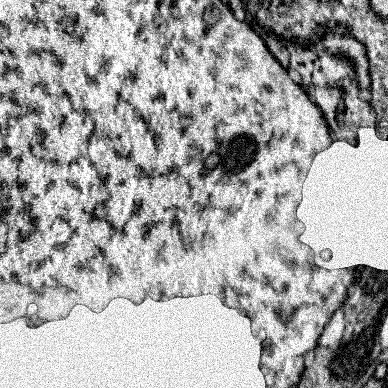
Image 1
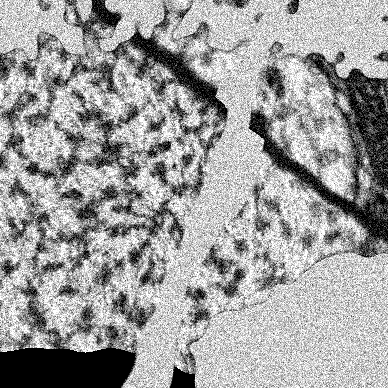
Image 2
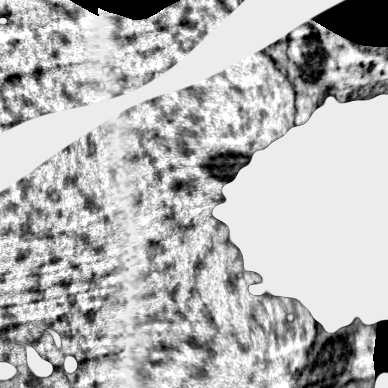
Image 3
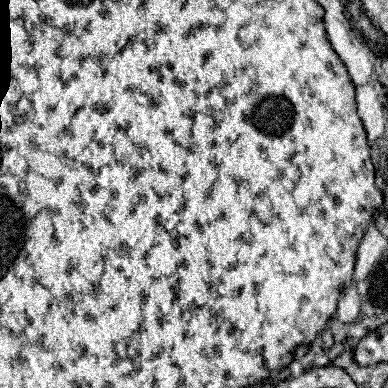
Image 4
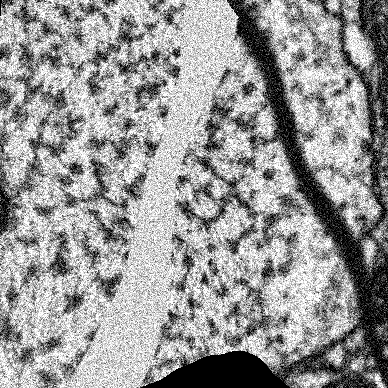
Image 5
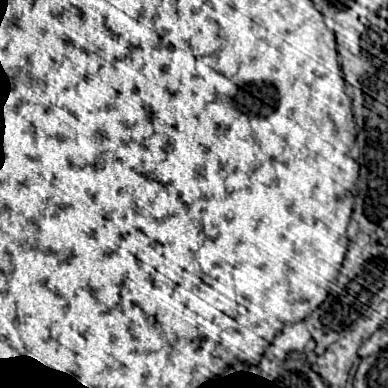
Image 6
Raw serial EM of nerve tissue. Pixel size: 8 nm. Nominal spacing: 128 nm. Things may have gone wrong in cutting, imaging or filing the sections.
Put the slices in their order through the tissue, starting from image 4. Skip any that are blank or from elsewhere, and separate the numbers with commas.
4, 5, 3, 6, 2, 1

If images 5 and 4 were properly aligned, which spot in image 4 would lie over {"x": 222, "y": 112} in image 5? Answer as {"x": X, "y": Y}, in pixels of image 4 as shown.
{"x": 191, "y": 119}

